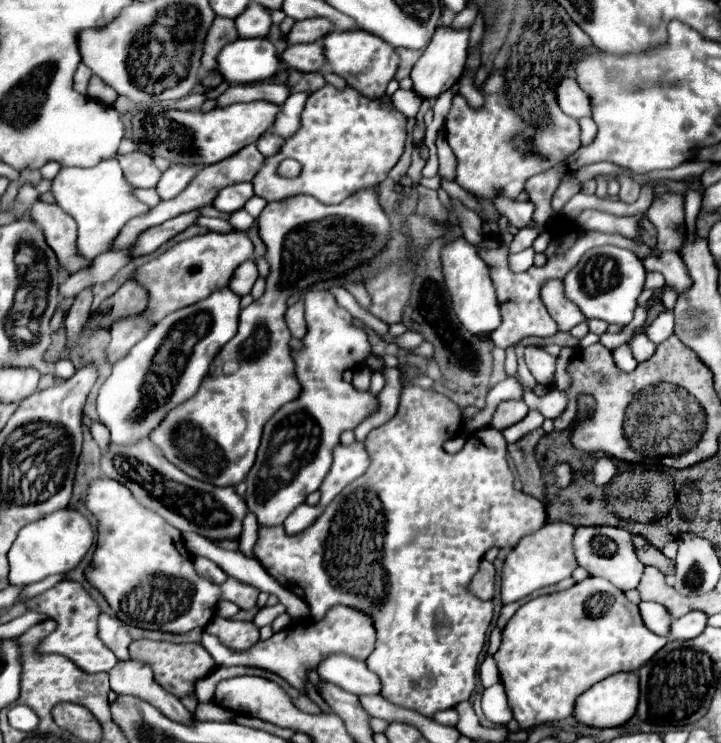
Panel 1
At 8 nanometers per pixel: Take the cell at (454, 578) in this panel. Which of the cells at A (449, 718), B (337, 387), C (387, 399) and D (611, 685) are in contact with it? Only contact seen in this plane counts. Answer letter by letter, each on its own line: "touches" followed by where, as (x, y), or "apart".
A: touches (443, 710)
B: touches (271, 526)
C: touches (393, 416)
D: apart

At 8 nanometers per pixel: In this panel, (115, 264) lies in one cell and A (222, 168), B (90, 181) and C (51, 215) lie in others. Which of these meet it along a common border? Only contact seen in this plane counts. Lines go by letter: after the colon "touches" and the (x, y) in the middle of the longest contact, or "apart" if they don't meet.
A: touches (120, 247)
B: touches (100, 253)
C: touches (80, 269)

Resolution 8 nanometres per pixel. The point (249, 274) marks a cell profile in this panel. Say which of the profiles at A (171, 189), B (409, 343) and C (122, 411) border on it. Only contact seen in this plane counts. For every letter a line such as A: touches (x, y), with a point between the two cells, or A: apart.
A: apart
B: apart
C: touches (234, 291)

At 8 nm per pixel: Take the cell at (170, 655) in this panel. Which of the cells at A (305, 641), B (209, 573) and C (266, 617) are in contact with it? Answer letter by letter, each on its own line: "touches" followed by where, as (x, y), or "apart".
A: touches (208, 653)
B: apart
C: apart

